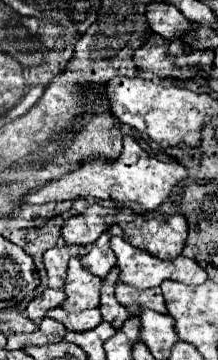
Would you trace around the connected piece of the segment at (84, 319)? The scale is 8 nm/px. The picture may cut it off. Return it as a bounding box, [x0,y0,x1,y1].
[47,308,101,332]

